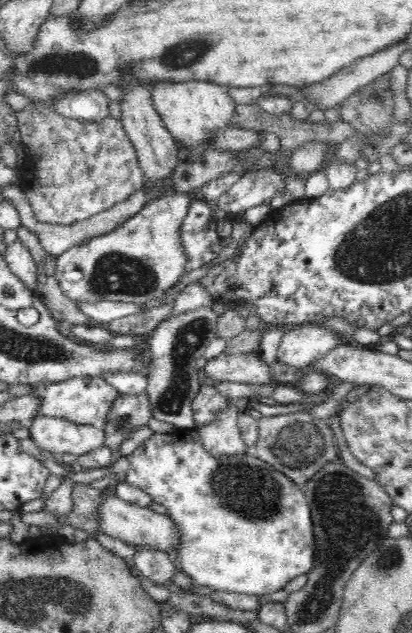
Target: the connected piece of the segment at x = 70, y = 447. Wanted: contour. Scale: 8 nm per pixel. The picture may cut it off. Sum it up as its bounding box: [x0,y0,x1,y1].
[29,416,105,455]

